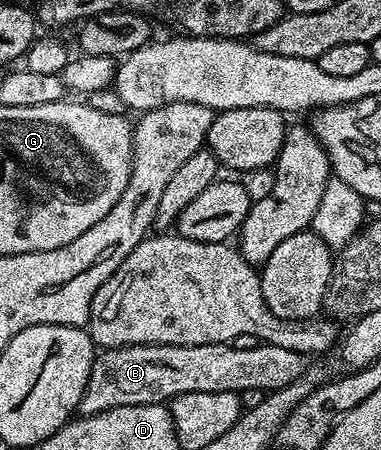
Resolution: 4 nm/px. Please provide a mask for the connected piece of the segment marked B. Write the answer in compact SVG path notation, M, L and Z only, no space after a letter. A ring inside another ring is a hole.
M259 342L252 349L236 349L229 343L212 345L132 345L102 349L94 356L94 364L88 377L88 385L78 403L77 414L95 415L120 405L148 405L149 403L169 404L170 400L184 393L241 393L244 389L260 389L267 393L292 385L307 374L307 360L292 349L280 349L280 345Z

